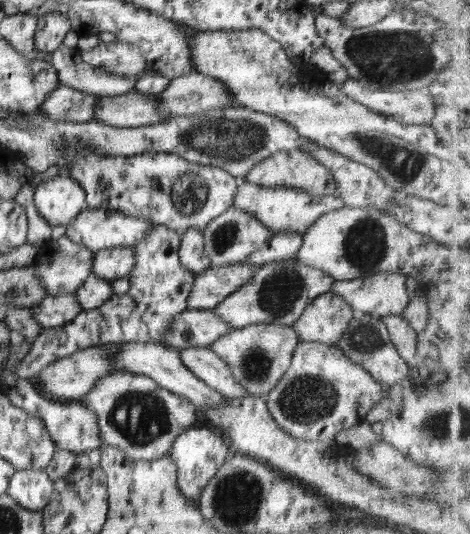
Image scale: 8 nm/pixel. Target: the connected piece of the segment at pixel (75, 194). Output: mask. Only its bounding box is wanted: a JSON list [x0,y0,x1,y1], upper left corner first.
[34,173,88,229]

